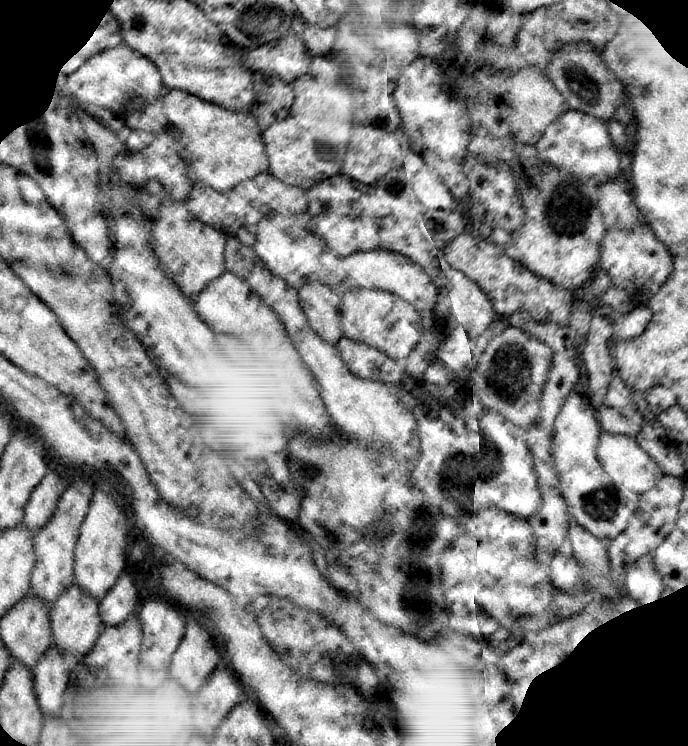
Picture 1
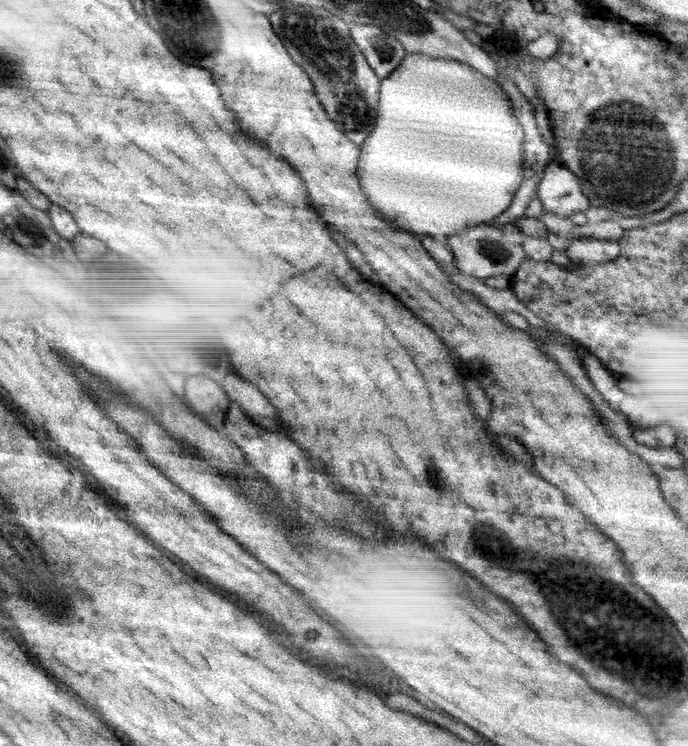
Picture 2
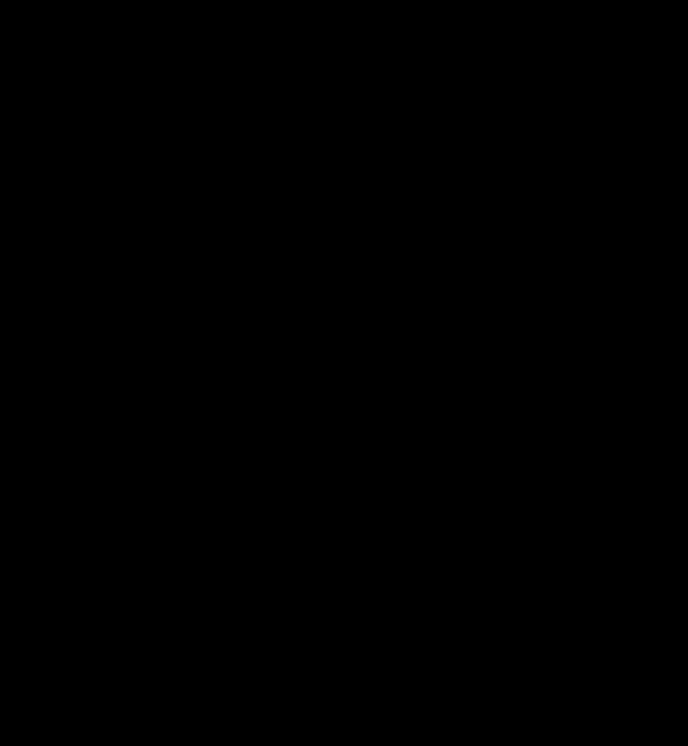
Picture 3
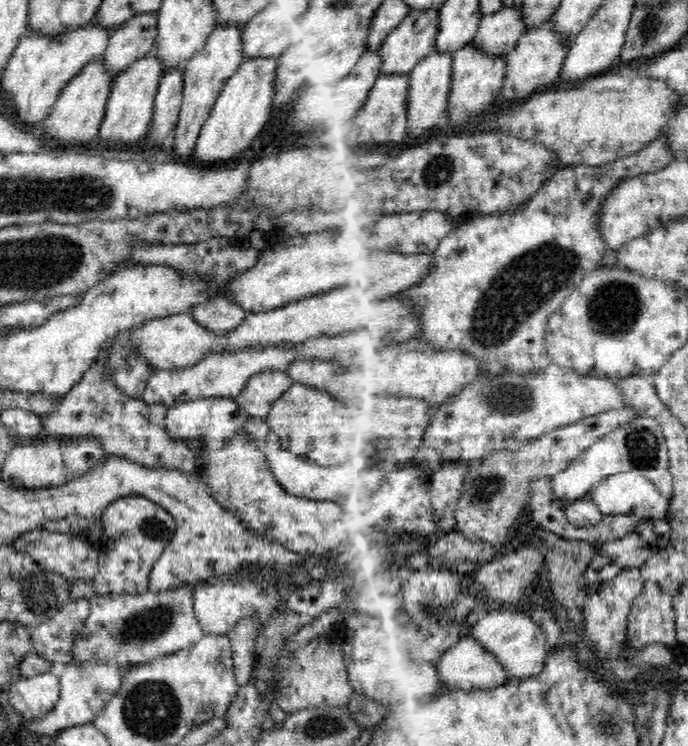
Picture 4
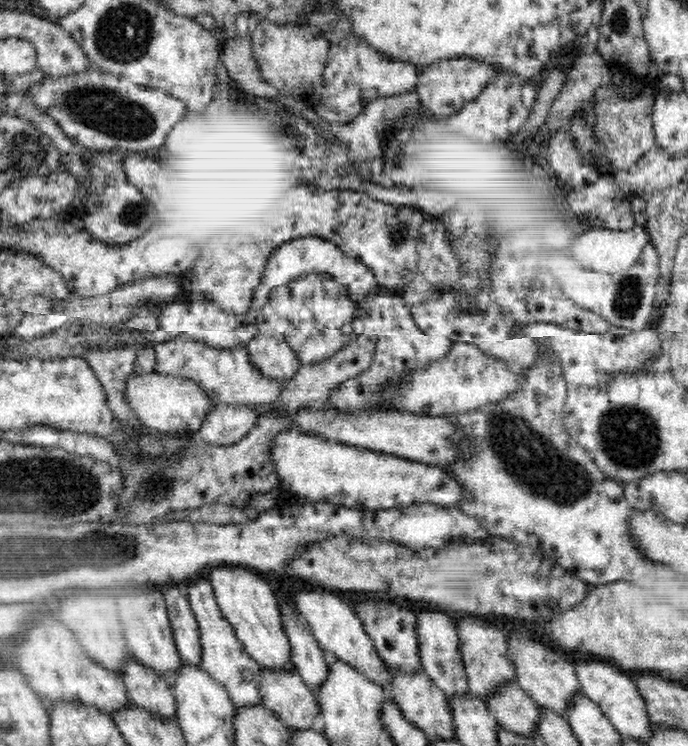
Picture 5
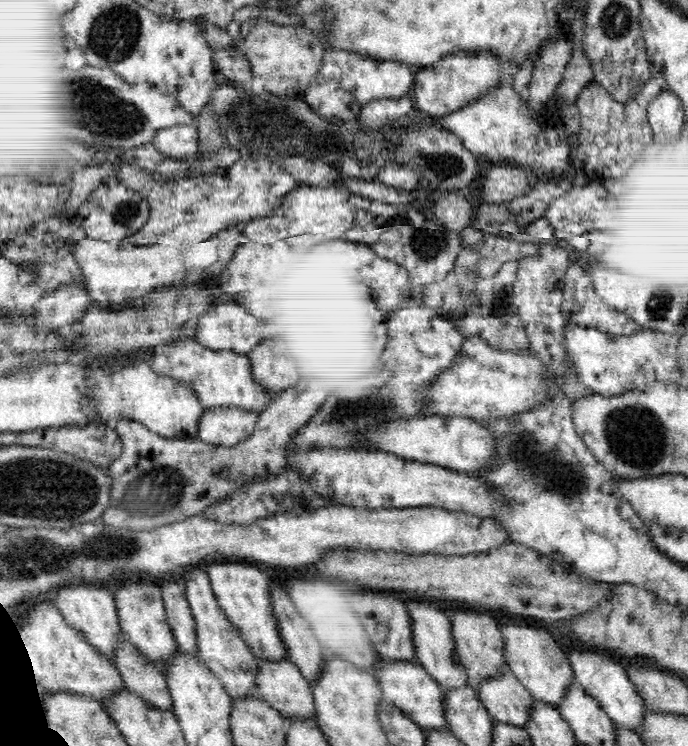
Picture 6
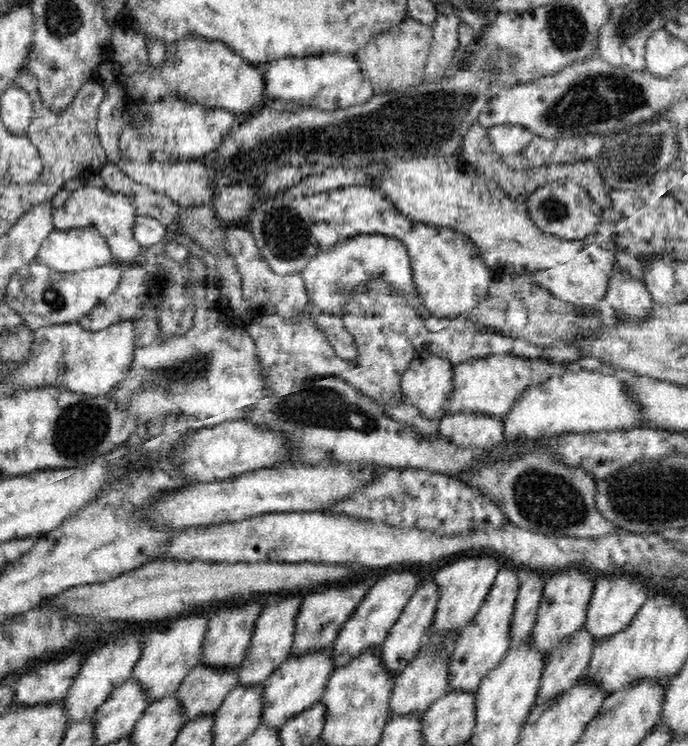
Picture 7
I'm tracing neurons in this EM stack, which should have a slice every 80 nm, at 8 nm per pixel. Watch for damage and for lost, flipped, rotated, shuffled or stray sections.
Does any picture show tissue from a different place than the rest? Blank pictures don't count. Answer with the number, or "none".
2

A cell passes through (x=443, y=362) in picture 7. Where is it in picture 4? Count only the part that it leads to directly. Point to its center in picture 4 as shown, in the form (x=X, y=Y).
(x=260, y=392)

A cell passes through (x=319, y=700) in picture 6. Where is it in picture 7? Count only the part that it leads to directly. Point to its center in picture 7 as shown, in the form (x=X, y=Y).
(x=356, y=697)

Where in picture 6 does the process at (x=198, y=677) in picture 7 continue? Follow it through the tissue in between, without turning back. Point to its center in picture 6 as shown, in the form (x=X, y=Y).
(x=509, y=702)

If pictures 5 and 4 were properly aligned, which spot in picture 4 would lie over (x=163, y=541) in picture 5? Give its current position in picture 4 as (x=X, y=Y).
(x=141, y=202)

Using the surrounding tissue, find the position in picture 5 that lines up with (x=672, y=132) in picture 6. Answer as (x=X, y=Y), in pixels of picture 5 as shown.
(x=678, y=133)

